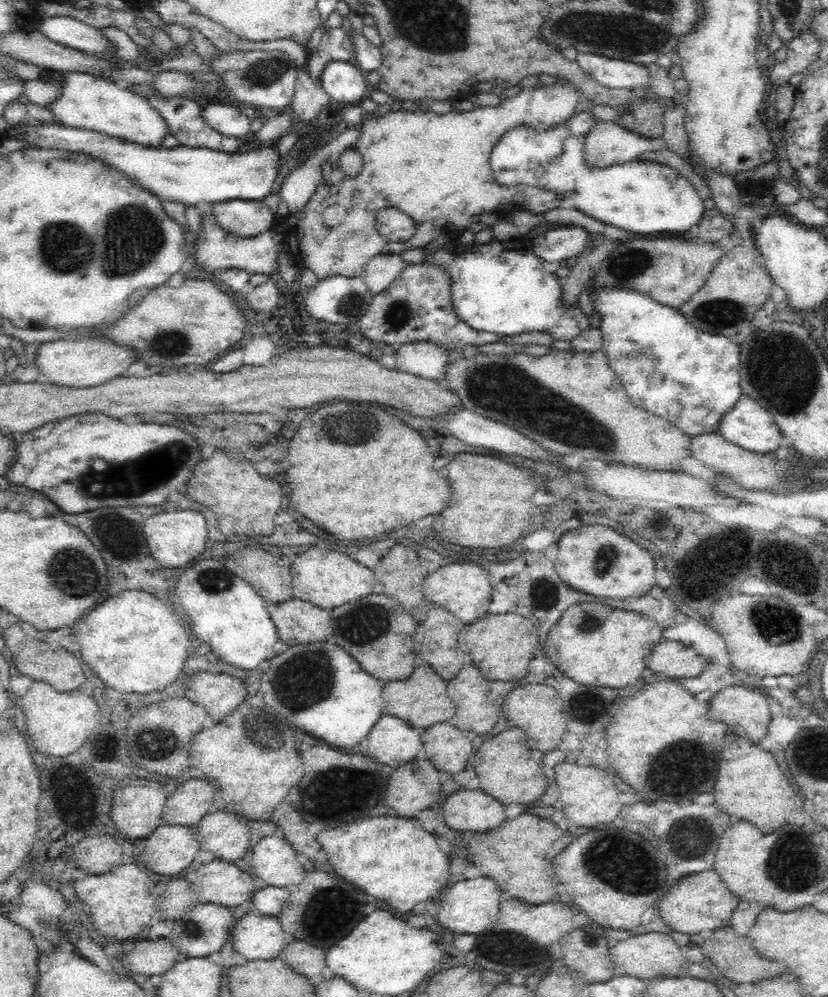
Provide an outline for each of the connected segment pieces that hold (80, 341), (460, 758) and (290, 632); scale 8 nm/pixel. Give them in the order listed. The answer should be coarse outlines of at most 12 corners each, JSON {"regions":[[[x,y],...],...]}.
{"regions":[[[86,336],[40,344],[42,379],[94,387],[136,361],[134,349]],[[448,722],[425,728],[421,757],[459,773],[472,754],[470,732]],[[293,596],[266,602],[288,646],[328,640],[330,614]]]}

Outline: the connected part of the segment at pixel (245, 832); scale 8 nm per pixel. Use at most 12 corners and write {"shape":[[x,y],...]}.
{"shape":[[213,809],[195,826],[216,859],[235,862],[251,846],[236,814]]}

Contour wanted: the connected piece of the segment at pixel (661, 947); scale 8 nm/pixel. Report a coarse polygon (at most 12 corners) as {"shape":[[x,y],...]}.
{"shape":[[658,932],[609,947],[614,976],[678,977],[679,944]]}

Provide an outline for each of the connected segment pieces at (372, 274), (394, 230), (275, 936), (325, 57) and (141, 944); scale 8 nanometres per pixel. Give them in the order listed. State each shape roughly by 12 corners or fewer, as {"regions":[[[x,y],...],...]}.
{"regions":[[[399,253],[378,254],[361,275],[370,294],[384,292],[406,268]],[[396,208],[380,210],[376,229],[384,239],[409,242],[416,223]],[[246,914],[231,929],[247,962],[281,957],[293,940],[276,916]],[[346,27],[321,30],[307,57],[318,80],[328,62],[352,60]],[[166,937],[121,954],[130,973],[163,975],[180,959]]]}

